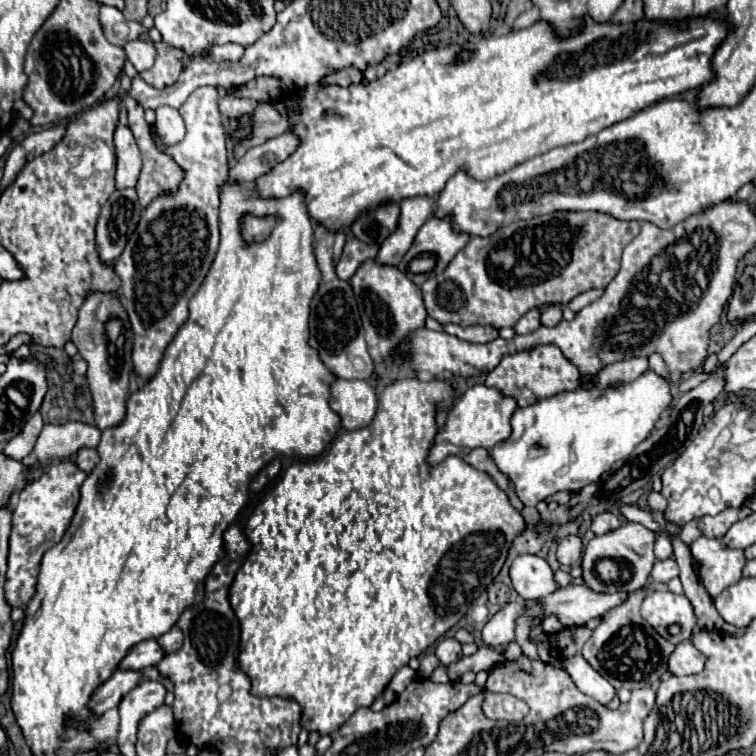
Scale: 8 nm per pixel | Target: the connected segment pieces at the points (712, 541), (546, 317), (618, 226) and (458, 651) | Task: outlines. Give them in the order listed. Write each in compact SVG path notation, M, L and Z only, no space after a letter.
M698 538L690 544L690 552L710 598L716 598L742 578L742 566L746 562L744 552L724 548L720 538Z
M548 306L540 316L540 322L544 326L556 326L560 320L562 320L562 308L560 306Z
M556 210L552 214L534 216L530 220L516 220L508 226L498 228L488 238L472 236L472 240L456 254L456 258L448 264L448 268L434 278L428 278L422 284L424 304L430 318L440 324L484 324L504 328L514 326L530 308L544 304L566 304L574 296L590 290L590 288L606 288L610 280L620 270L620 256L624 246L638 236L640 224L618 220L604 212L580 210L580 212L564 212Z
M444 638L444 640L440 640L438 646L436 646L436 656L438 656L438 660L440 660L444 666L448 666L448 664L452 664L454 660L458 660L458 658L462 656L462 646L460 646L460 642L454 640L454 638Z

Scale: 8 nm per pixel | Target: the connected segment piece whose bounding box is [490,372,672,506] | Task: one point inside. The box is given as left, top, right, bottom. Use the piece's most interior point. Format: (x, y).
(546, 452)

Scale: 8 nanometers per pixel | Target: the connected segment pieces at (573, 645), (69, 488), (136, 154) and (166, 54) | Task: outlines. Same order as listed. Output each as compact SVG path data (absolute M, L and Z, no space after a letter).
M536 618L534 622L536 624L530 628L530 638L540 640L540 642L548 642L550 656L558 658L558 660L572 658L572 656L580 654L580 648L592 636L592 630L588 626L566 626L556 634L546 634L540 626L540 620Z
M70 460L50 464L40 478L30 480L18 496L18 504L14 508L12 518L12 534L10 534L10 552L8 552L8 572L4 584L6 602L14 608L26 608L36 592L36 580L40 572L40 560L48 548L58 544L70 526L74 510L80 500L80 486L86 474Z
M118 126L114 132L116 146L116 188L132 188L138 182L138 174L142 170L140 150L128 126Z
M156 42L156 48L158 48L158 58L156 58L154 66L150 70L142 72L140 76L146 82L150 82L150 86L164 88L178 80L178 74L182 72L182 68L190 60L190 56L180 52L178 48L168 48L168 44L164 44L164 42Z

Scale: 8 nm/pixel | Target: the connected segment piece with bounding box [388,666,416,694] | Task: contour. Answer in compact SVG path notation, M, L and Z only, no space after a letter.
M404 666L404 668L400 668L400 670L394 674L394 678L390 680L388 688L394 690L396 694L400 694L414 678L416 678L416 672L414 672L410 666Z

